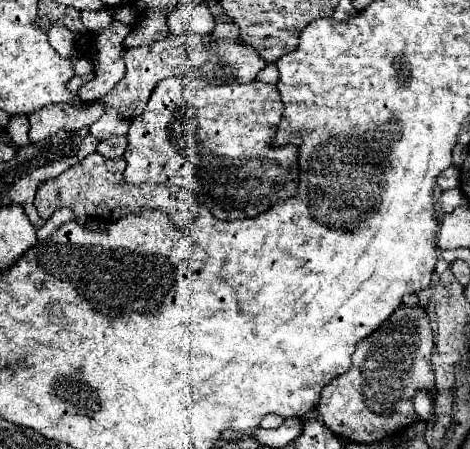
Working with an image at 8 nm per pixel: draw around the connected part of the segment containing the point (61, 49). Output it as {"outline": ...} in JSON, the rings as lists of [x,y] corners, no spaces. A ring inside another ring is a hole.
{"outline":[[[56,23],[50,27],[48,39],[60,57],[70,57],[70,53],[74,51],[74,35],[72,35],[72,31],[66,31],[66,27],[62,27],[62,23]]]}

